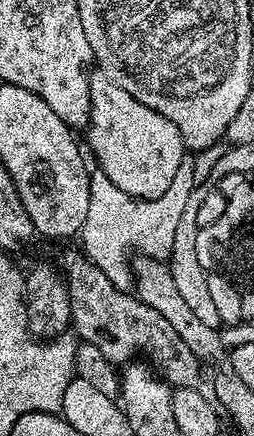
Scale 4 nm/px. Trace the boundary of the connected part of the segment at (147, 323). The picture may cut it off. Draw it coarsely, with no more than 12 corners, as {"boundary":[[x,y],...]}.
{"boundary":[[86,252],[65,254],[74,332],[112,365],[144,353],[190,389],[197,362],[181,335],[114,285]]}

